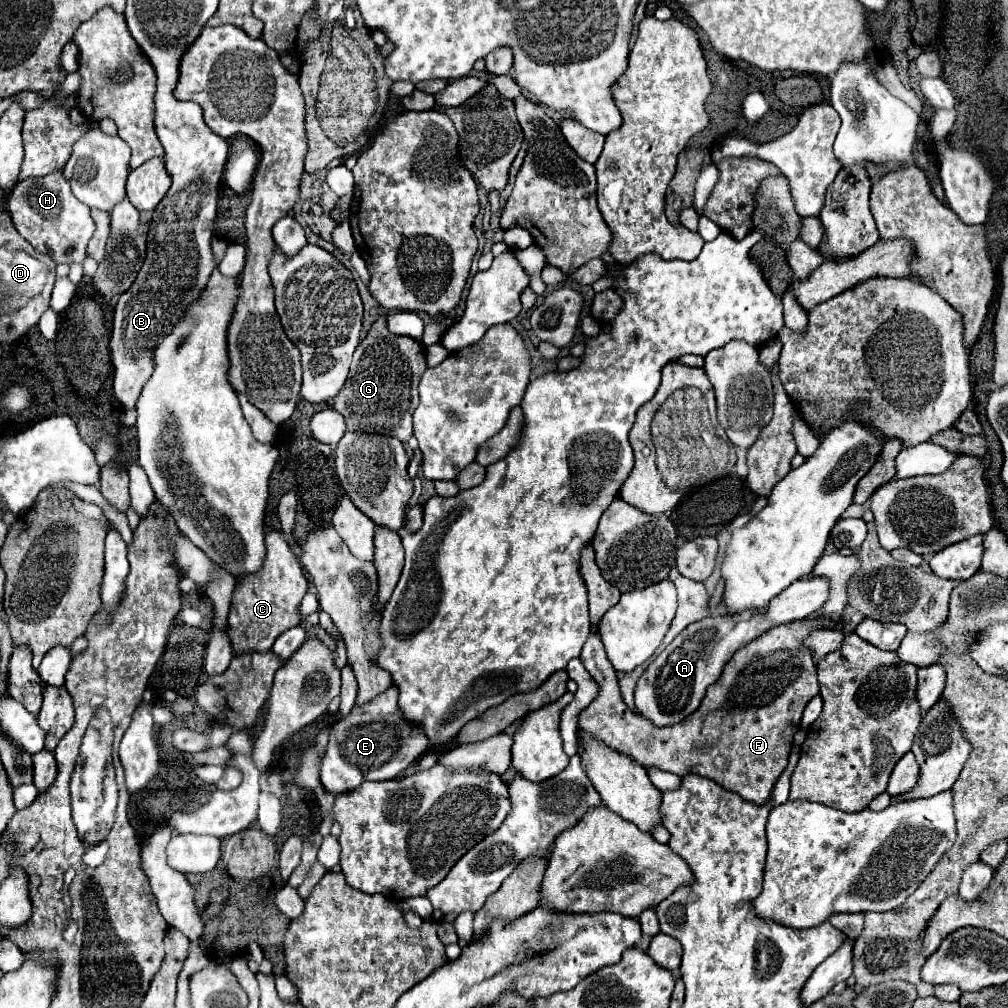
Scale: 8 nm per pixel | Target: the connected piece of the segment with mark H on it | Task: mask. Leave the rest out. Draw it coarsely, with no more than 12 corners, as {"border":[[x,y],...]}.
{"border":[[62,170],[20,180],[16,230],[54,262],[84,260],[90,208]]}

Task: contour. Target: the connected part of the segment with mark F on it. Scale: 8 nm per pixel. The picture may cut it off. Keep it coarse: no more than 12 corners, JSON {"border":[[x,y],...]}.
{"border":[[842,620],[770,628],[728,660],[688,720],[626,708],[602,690],[578,728],[644,768],[700,774],[764,804],[820,692],[802,642]]}

